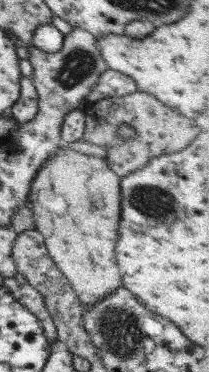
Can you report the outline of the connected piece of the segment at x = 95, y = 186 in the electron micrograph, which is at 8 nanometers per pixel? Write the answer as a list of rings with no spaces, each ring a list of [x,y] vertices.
[[[59,145],[53,157],[38,169],[30,187],[28,202],[34,213],[36,230],[44,237],[49,255],[75,288],[79,304],[85,311],[102,297],[121,287],[121,271],[115,263],[115,243],[121,219],[120,177],[105,158],[95,158]]]

